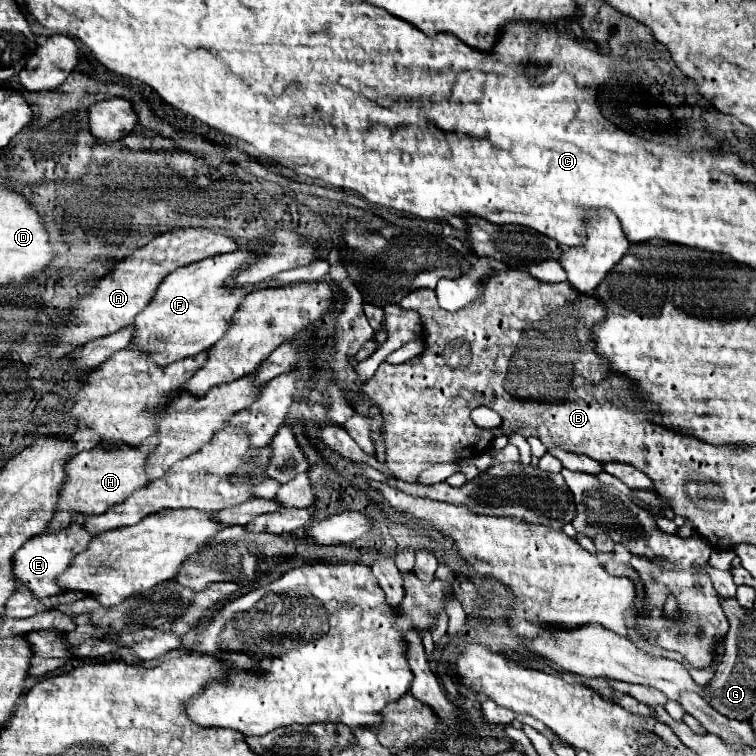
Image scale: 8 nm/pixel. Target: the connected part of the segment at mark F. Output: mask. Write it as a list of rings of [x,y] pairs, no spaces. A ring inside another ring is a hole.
[[[235,250],[229,254],[205,258],[197,264],[189,264],[167,276],[159,284],[149,308],[137,316],[133,324],[135,338],[131,344],[147,350],[161,366],[211,348],[233,326],[233,316],[247,298],[247,290],[233,284],[233,276],[247,264],[255,262],[259,256],[261,252]]]

